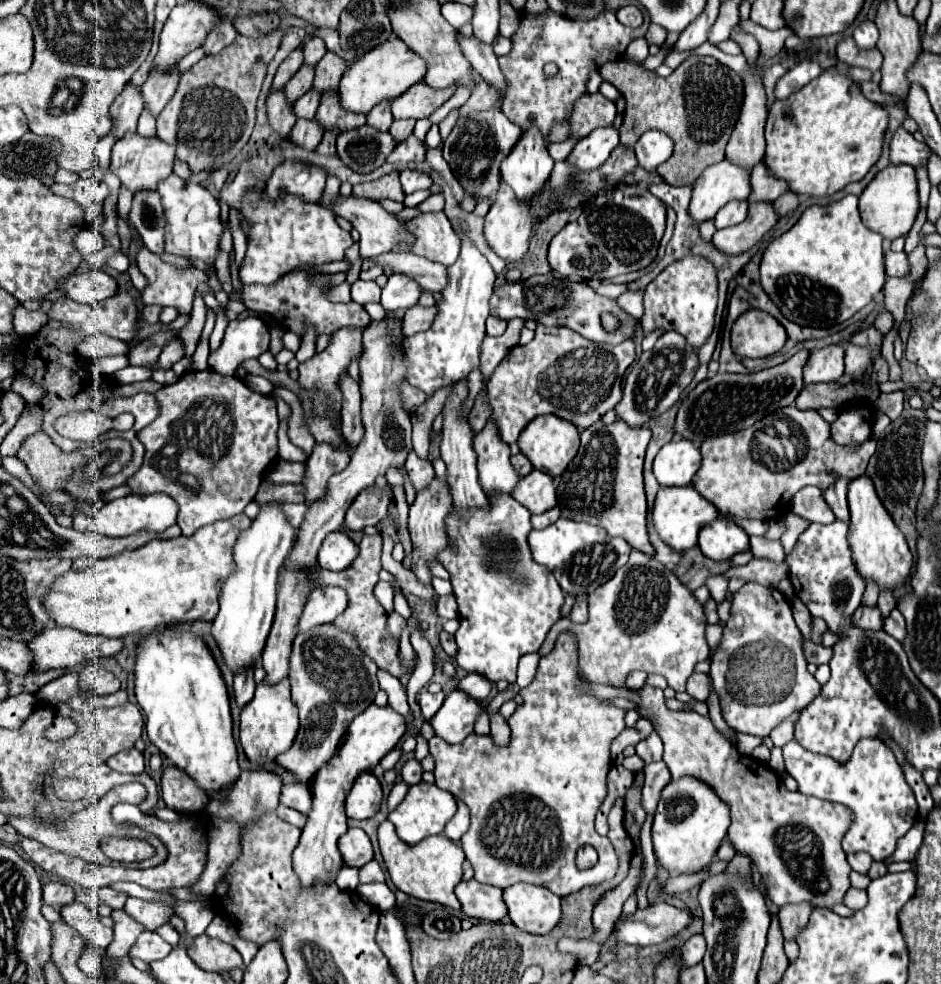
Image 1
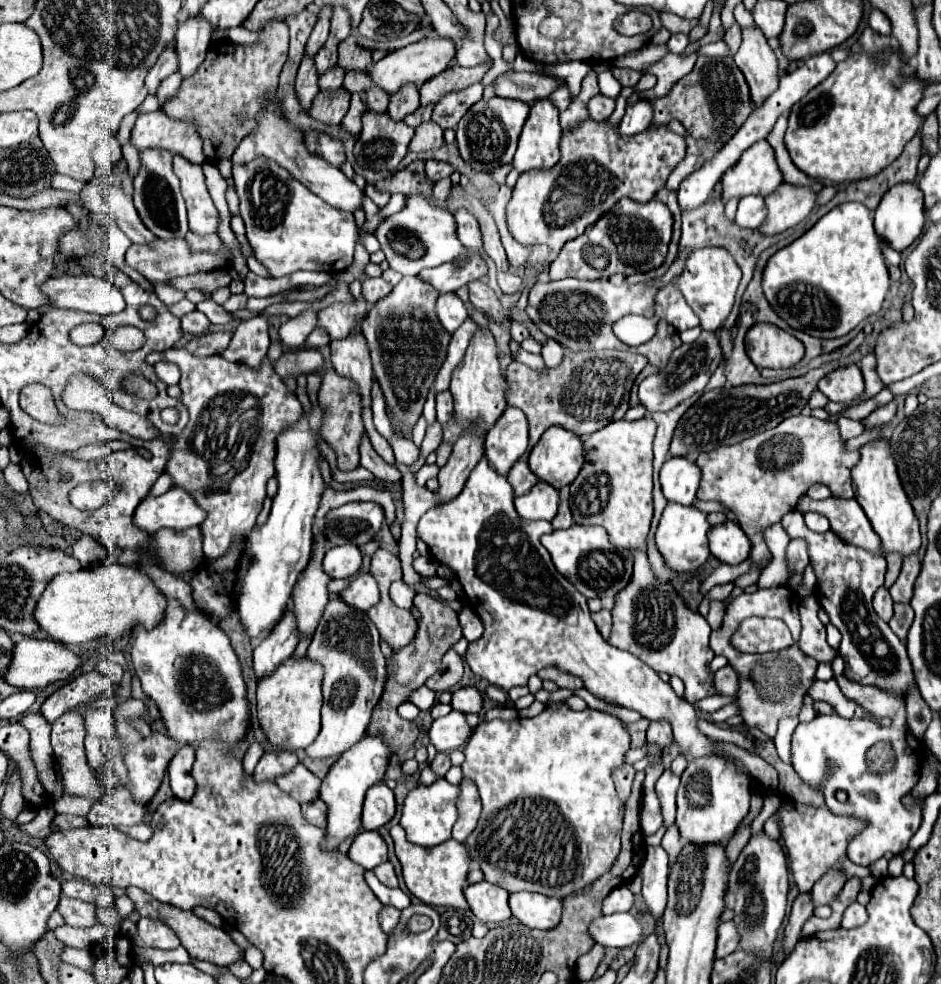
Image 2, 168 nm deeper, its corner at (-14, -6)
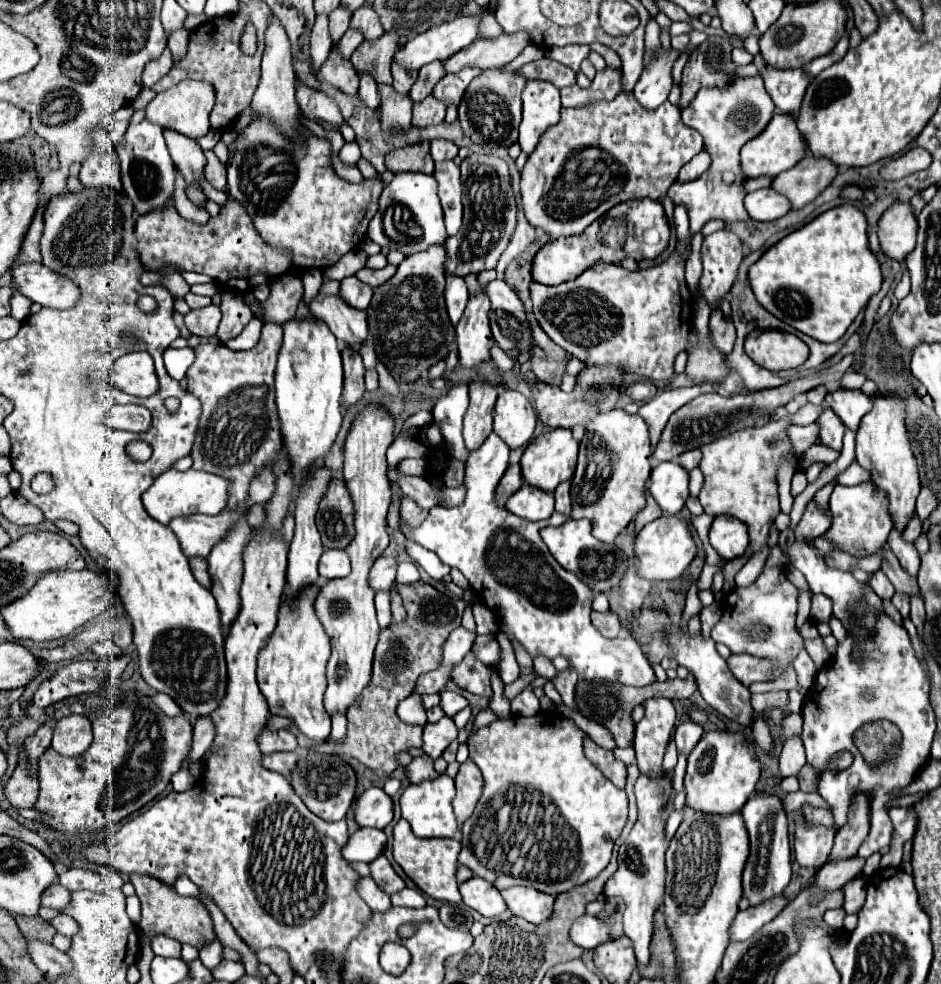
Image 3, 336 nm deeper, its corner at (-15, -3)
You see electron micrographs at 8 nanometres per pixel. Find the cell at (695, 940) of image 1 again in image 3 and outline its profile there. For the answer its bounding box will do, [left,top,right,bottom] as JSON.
[731,894,789,942]

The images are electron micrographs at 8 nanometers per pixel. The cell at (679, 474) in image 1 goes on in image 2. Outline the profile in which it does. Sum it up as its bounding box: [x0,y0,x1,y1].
[660,457,702,505]

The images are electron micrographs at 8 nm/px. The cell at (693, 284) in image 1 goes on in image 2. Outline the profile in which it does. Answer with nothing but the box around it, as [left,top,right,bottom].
[678,247,740,331]

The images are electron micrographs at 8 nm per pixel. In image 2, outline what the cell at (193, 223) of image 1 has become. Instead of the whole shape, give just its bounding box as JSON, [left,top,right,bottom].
[174,157,220,237]

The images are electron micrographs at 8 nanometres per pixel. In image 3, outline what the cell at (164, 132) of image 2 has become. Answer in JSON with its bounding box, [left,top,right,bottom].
[147,80,215,138]

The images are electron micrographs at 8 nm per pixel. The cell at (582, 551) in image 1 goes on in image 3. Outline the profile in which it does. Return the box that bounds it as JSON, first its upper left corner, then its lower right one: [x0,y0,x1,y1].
[541,520,627,592]

